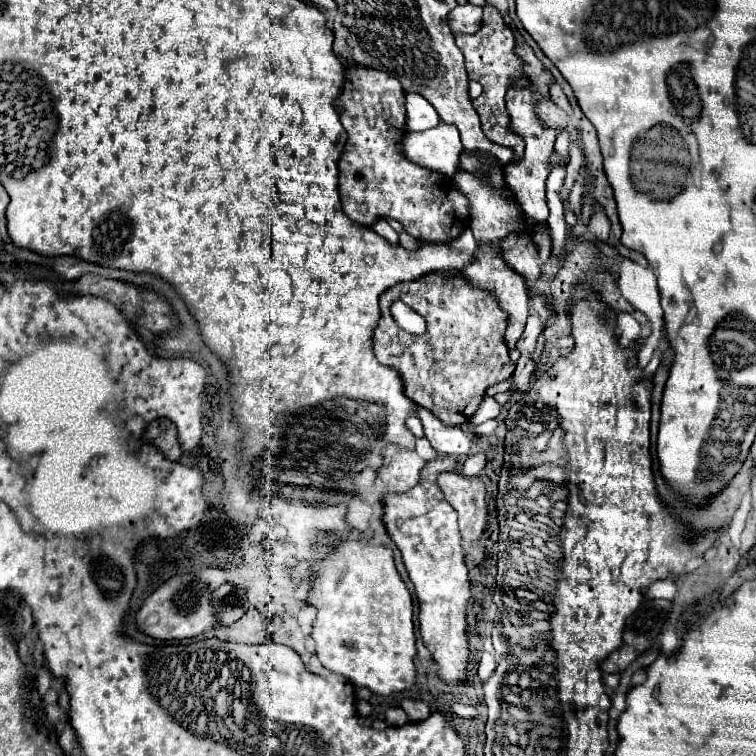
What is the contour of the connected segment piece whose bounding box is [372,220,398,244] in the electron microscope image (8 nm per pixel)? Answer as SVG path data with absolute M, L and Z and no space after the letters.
M378 220L378 224L372 226L374 232L378 232L380 236L384 236L390 244L398 244L398 232L386 222L386 220Z

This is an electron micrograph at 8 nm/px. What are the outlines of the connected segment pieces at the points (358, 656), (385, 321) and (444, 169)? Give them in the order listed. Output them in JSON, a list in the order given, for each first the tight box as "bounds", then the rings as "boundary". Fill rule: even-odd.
[{"bounds":[310,538,416,696],"boundary":[[[354,538],[338,542],[338,548],[330,548],[330,560],[318,576],[310,602],[318,608],[312,638],[324,668],[382,696],[406,690],[416,682],[412,598],[394,568],[392,550],[362,546]]]},{"bounds":[372,270,516,426],"boundary":[[[458,270],[430,272],[418,280],[396,284],[380,296],[380,310],[382,318],[372,336],[376,358],[400,372],[408,398],[448,426],[468,422],[482,402],[486,388],[502,382],[516,368],[504,344],[506,314],[498,308],[492,294],[468,286]],[[394,300],[406,302],[426,318],[428,328],[422,336],[404,332],[394,322],[390,314]]]},{"bounds":[400,122,464,176],"boundary":[[[446,122],[424,132],[406,132],[400,146],[410,162],[446,176],[454,176],[458,170],[458,156],[464,150],[458,128]]]}]

